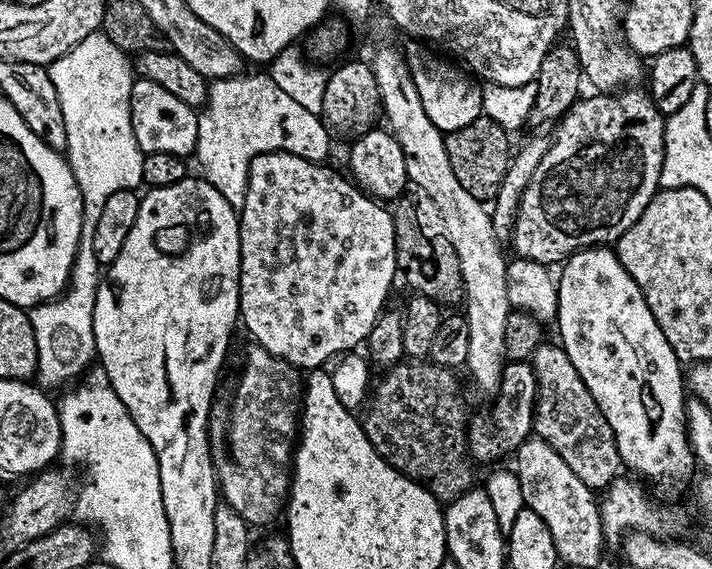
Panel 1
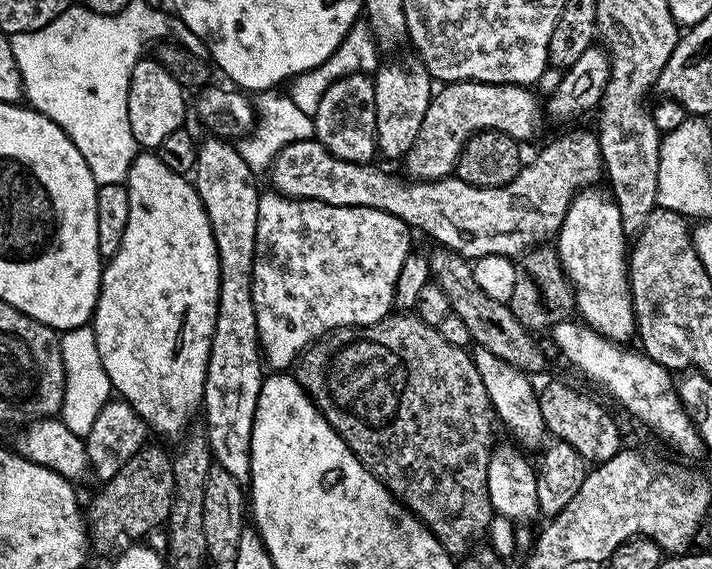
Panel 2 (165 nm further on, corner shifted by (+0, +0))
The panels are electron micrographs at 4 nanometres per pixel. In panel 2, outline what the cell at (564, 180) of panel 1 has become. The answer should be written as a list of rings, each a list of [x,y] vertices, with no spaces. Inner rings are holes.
[[[576,132],[573,136],[562,136],[558,140],[552,140],[540,153],[536,156],[536,161],[532,165],[521,167],[520,173],[508,184],[503,184],[501,188],[479,188],[478,186],[470,186],[466,182],[459,180],[454,174],[446,176],[442,180],[418,180],[409,182],[407,179],[399,180],[396,176],[391,176],[388,172],[383,172],[380,168],[372,168],[371,163],[356,163],[354,161],[344,161],[342,158],[335,157],[330,150],[326,149],[315,138],[309,140],[292,142],[286,146],[272,160],[270,165],[270,173],[272,172],[271,187],[277,192],[281,192],[284,196],[289,196],[295,200],[317,200],[318,202],[326,202],[330,206],[338,206],[339,208],[373,208],[374,210],[382,210],[386,214],[394,214],[394,218],[398,218],[403,224],[407,224],[409,229],[425,232],[428,236],[433,236],[435,242],[441,248],[449,248],[451,252],[456,252],[460,256],[467,258],[469,261],[476,261],[486,255],[500,255],[509,258],[519,257],[530,248],[543,245],[545,242],[551,241],[557,235],[564,221],[564,215],[568,213],[568,207],[572,205],[572,200],[582,188],[586,188],[597,183],[596,180],[602,176],[602,161],[600,158],[600,141],[595,135],[592,136],[588,132]]]

